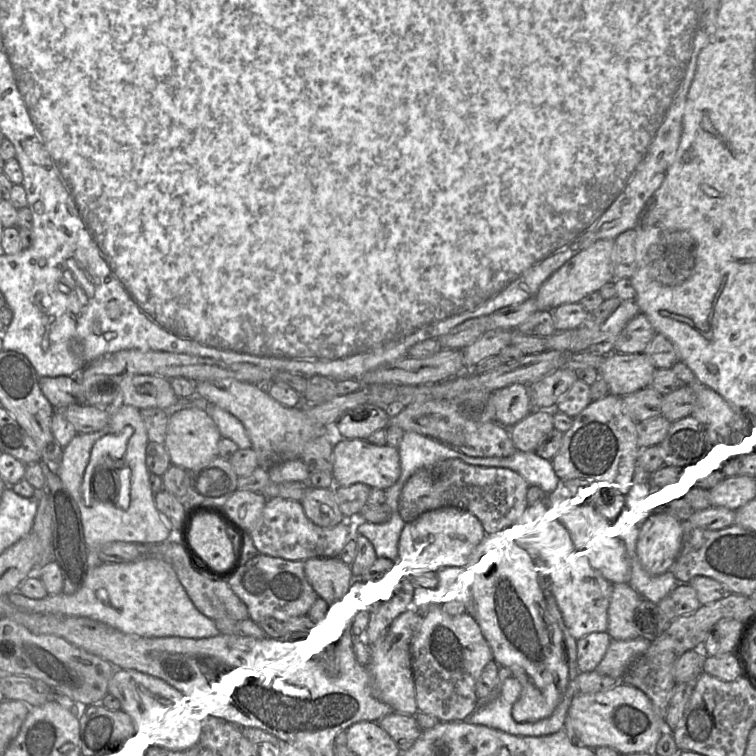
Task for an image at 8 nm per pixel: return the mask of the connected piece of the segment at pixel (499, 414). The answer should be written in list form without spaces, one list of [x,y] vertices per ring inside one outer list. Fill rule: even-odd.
[[[514,384],[489,396],[489,404],[495,409],[495,422],[507,429],[527,417],[532,411],[530,387]]]

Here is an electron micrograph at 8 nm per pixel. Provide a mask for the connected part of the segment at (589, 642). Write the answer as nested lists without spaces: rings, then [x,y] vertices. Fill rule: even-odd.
[[[607,631],[590,633],[577,640],[577,665],[579,671],[594,671],[602,661],[611,640]]]

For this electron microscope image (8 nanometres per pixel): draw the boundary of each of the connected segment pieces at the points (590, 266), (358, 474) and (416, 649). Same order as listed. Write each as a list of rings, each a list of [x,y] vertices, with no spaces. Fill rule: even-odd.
[[[599,240],[580,252],[557,270],[539,289],[535,301],[539,311],[552,311],[564,305],[579,303],[584,297],[599,290],[614,280],[611,255],[614,240]]]
[[[337,436],[334,452],[334,478],[338,487],[365,484],[371,489],[387,490],[396,484],[401,476],[398,448],[389,445],[377,446],[365,439],[346,439]]]
[[[437,604],[418,611],[421,624],[409,648],[418,711],[430,714],[441,722],[466,720],[478,707],[476,684],[485,666],[493,660],[492,650],[477,621],[468,613],[452,616],[438,608]]]

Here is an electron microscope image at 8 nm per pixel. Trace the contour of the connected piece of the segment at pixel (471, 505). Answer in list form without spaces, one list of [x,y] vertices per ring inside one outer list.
[[[448,459],[423,467],[410,477],[399,498],[399,512],[406,523],[411,523],[426,512],[453,507],[476,516],[488,536],[518,532],[533,514],[527,498],[530,487],[514,471],[480,468]]]

